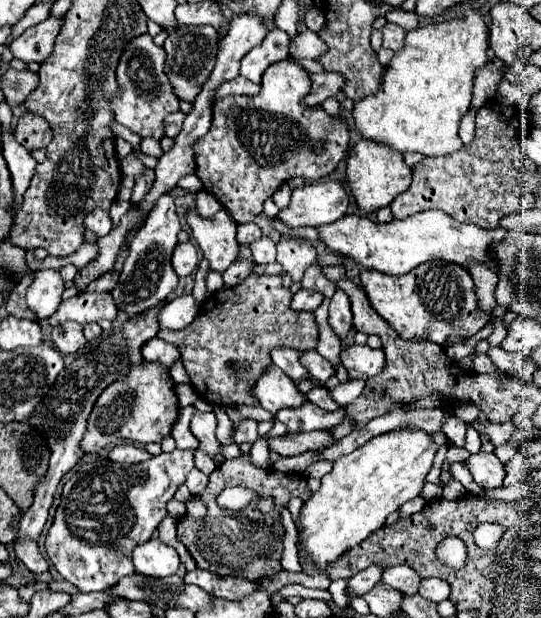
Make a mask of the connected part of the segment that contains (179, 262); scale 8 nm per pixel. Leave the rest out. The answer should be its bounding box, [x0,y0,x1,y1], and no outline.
[172,242,198,276]

